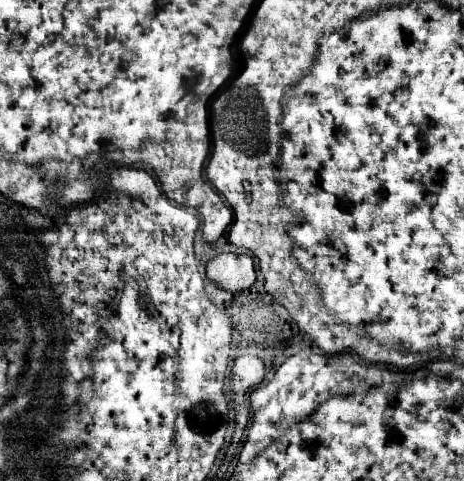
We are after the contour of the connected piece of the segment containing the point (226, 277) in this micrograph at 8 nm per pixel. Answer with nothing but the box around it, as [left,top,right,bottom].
[206,252,254,290]

